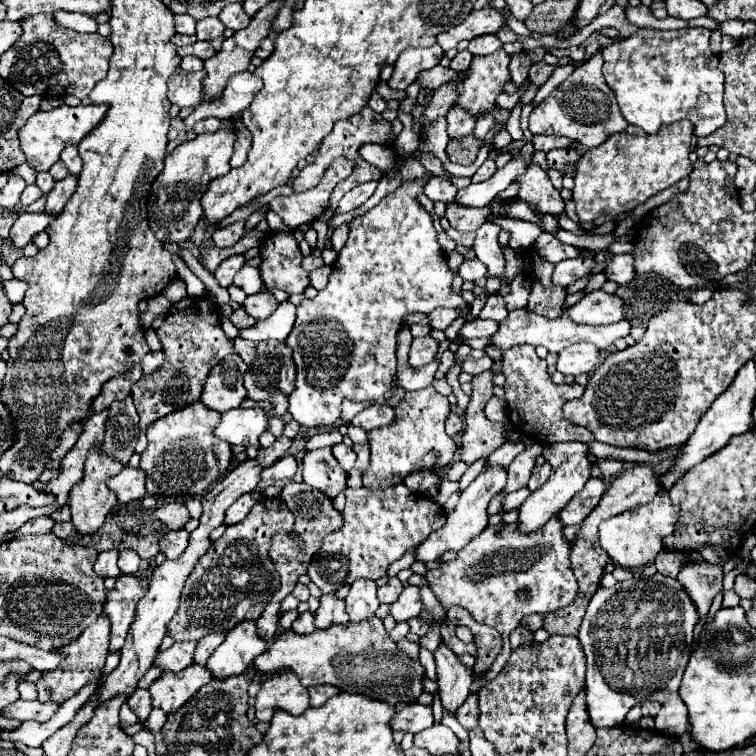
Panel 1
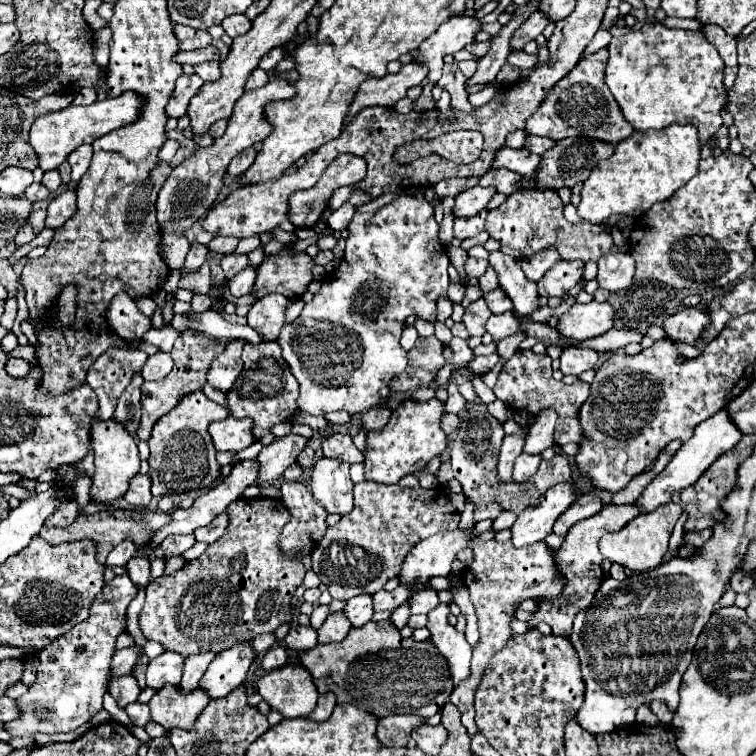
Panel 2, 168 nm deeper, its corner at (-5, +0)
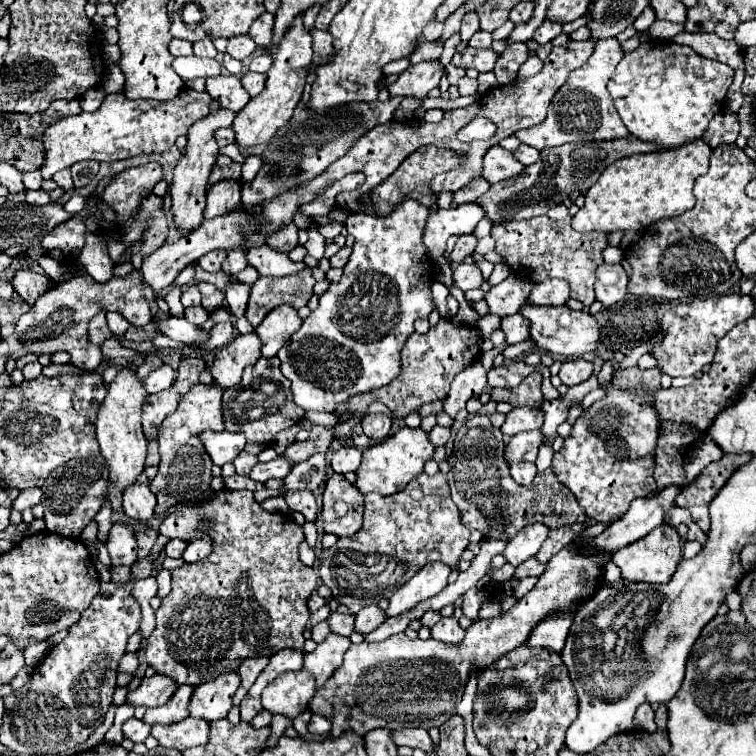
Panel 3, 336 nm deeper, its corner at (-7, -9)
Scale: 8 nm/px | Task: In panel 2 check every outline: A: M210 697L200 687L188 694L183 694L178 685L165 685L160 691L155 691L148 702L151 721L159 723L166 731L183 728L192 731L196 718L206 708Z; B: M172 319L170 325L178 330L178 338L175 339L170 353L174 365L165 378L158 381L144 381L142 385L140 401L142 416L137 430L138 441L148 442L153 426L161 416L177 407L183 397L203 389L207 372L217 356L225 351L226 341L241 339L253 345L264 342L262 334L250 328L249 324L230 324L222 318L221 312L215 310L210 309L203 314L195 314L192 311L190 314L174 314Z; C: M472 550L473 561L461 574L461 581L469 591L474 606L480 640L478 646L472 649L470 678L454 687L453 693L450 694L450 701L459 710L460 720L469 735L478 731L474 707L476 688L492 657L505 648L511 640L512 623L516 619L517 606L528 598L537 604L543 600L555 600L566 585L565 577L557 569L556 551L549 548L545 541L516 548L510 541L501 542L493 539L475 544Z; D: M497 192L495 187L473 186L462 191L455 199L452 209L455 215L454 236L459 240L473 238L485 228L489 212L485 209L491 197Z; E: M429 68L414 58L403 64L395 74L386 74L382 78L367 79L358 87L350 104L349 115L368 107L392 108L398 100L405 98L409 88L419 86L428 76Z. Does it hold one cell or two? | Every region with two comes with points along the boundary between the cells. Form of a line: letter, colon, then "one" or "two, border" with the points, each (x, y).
A: one
B: two, border (178, 333), (181, 330), (192, 327), (215, 340), (222, 340), (225, 343)
C: one
D: two, border (484, 209), (475, 215), (455, 217)
E: one

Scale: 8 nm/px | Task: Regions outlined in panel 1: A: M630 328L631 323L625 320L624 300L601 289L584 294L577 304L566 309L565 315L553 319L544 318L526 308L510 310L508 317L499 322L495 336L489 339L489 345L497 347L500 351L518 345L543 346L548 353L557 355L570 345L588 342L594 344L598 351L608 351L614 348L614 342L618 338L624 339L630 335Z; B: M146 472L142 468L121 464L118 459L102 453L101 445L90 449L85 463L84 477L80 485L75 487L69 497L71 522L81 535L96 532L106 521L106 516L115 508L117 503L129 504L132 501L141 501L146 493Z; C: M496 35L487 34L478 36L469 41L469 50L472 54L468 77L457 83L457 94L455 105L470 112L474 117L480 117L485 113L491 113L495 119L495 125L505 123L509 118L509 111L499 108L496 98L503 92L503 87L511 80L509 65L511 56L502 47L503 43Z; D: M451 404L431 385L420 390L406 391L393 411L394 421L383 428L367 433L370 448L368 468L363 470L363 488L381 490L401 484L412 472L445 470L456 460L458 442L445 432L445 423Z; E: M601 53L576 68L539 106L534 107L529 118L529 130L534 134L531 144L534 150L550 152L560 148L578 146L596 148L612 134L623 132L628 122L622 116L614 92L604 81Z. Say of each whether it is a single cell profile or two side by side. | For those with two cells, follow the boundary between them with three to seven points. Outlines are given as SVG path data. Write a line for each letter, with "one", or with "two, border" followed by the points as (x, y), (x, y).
A: two, border (565, 314), (576, 323), (589, 326), (605, 325), (624, 319)
B: two, border (125, 465), (106, 482), (107, 487), (115, 495), (118, 502)
C: two, border (502, 48), (500, 47), (488, 54), (473, 56)
D: one
E: two, border (534, 135), (553, 134), (565, 136), (575, 145)

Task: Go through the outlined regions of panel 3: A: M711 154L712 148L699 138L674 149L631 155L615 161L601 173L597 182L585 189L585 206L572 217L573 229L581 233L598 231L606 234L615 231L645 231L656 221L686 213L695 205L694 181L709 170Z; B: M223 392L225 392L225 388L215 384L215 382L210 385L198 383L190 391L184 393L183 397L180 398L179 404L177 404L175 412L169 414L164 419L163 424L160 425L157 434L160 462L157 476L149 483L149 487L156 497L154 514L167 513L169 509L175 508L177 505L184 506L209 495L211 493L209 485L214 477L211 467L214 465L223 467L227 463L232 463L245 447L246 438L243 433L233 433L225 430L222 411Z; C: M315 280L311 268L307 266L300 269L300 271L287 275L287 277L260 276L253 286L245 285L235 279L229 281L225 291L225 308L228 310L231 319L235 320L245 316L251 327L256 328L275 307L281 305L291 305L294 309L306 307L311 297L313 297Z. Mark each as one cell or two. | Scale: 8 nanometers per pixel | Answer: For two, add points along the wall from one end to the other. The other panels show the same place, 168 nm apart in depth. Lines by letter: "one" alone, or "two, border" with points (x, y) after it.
A: one
B: two, border (224, 430), (215, 431), (208, 429), (203, 430), (198, 435), (213, 465)
C: two, border (251, 286), (247, 301), (244, 315)

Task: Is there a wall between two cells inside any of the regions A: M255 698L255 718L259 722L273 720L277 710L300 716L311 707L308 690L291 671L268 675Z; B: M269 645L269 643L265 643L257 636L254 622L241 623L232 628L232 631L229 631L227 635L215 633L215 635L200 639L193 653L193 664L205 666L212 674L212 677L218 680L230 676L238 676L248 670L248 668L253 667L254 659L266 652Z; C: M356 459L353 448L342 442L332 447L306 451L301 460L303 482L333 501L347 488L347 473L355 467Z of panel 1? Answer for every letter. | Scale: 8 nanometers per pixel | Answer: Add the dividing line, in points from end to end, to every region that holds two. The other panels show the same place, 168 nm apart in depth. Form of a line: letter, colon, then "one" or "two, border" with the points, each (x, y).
A: one
B: two, border (225, 635), (224, 639), (207, 658), (205, 665)
C: two, border (331, 447), (334, 459), (347, 472)

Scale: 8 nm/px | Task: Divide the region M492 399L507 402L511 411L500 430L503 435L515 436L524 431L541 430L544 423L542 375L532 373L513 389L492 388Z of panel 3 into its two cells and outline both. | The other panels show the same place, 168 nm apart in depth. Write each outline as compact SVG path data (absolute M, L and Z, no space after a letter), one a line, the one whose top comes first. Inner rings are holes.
M532 373L513 389L492 388L492 399L496 402L507 402L514 407L542 408L544 396L542 392L542 375Z
M514 407L506 415L500 430L503 435L515 436L524 431L541 430L544 423L543 408Z

